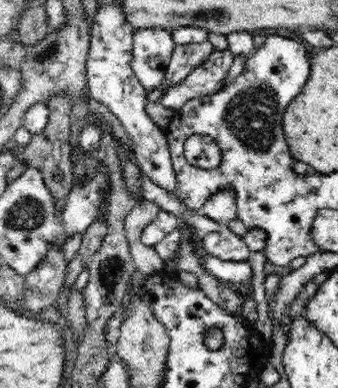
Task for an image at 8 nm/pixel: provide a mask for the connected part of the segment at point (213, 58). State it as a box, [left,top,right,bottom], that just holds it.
[158,50,234,109]

